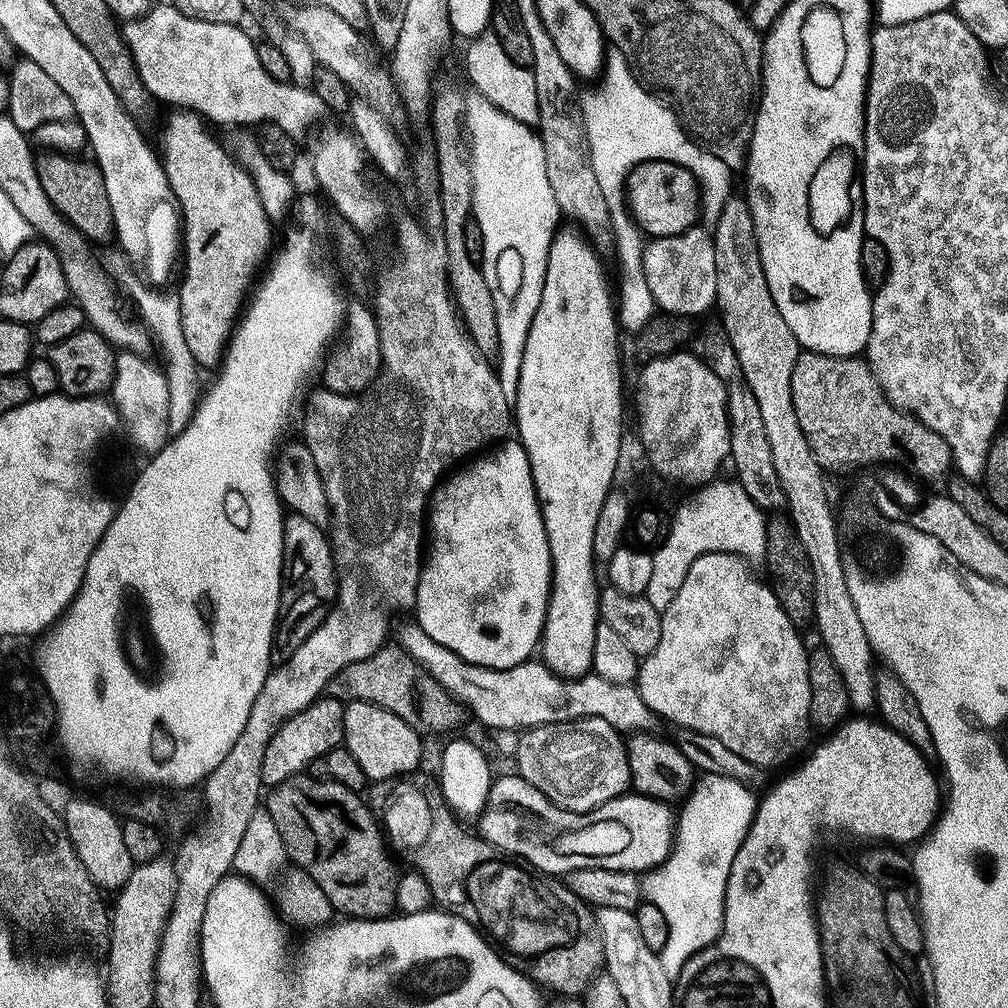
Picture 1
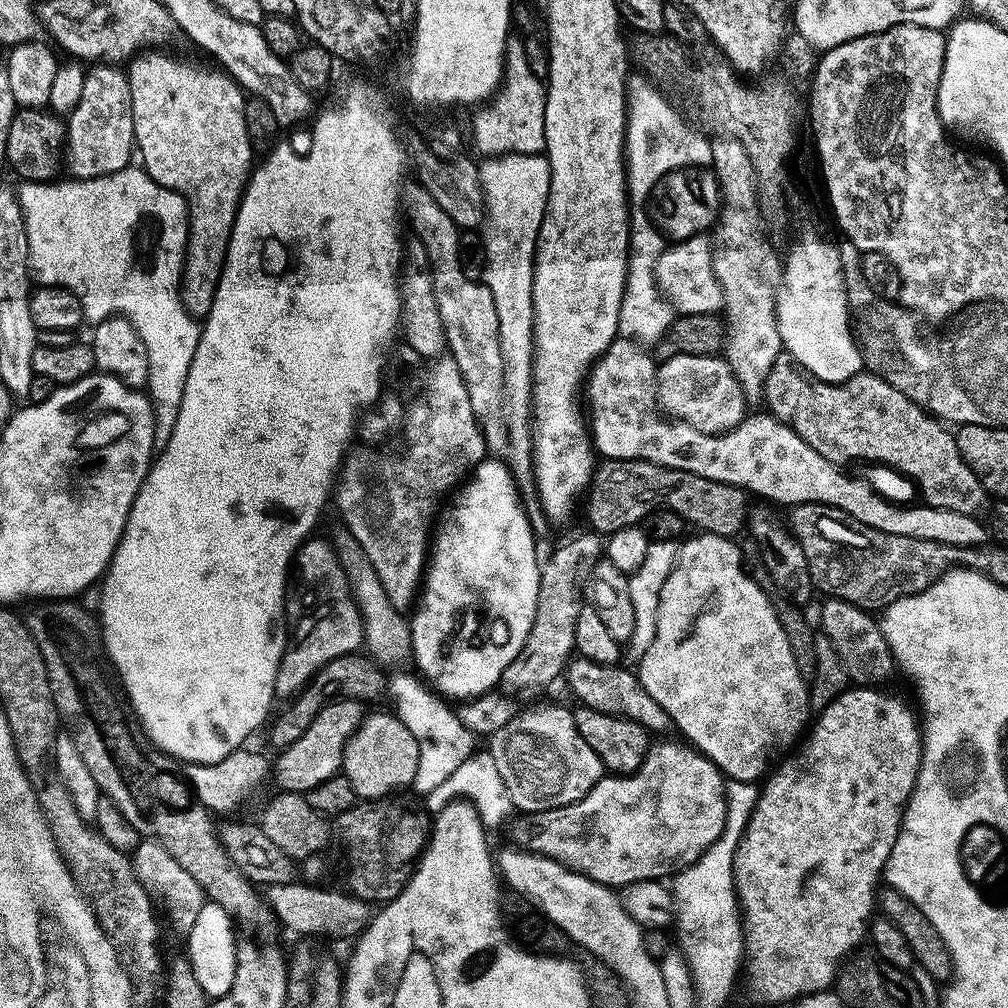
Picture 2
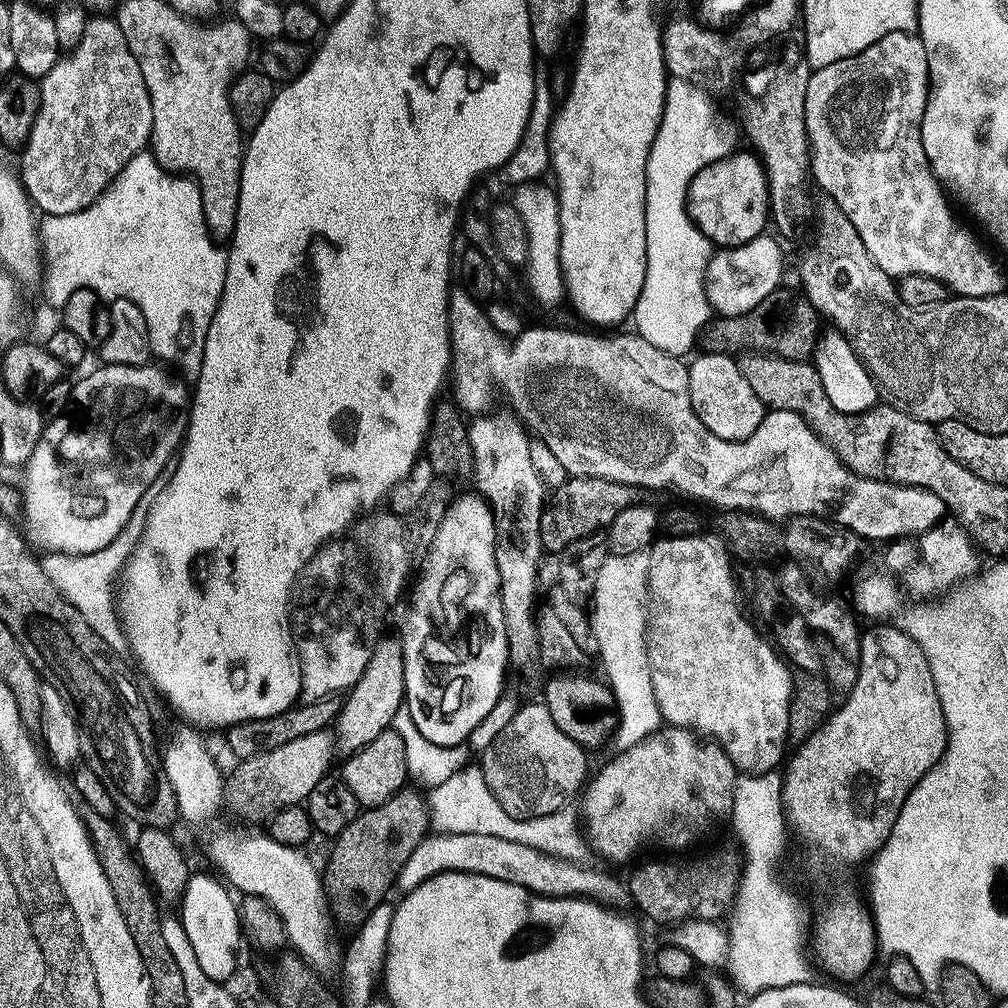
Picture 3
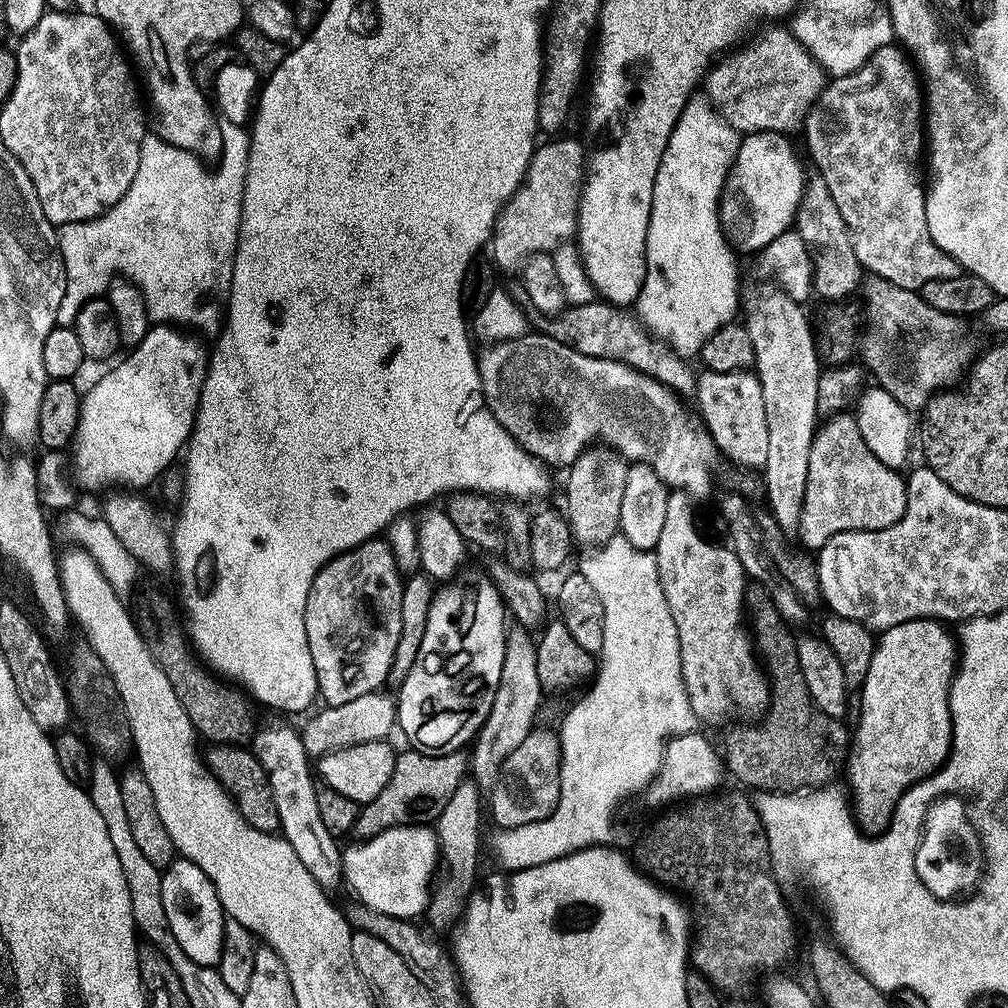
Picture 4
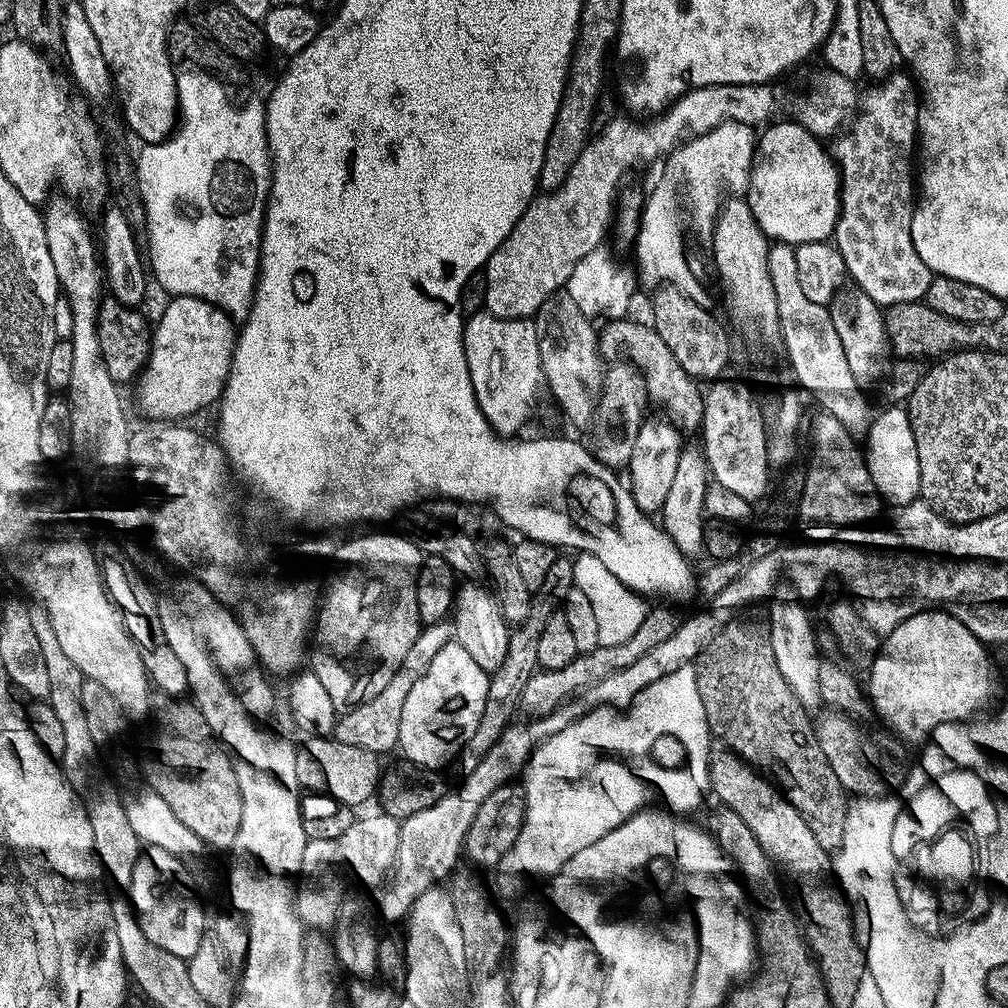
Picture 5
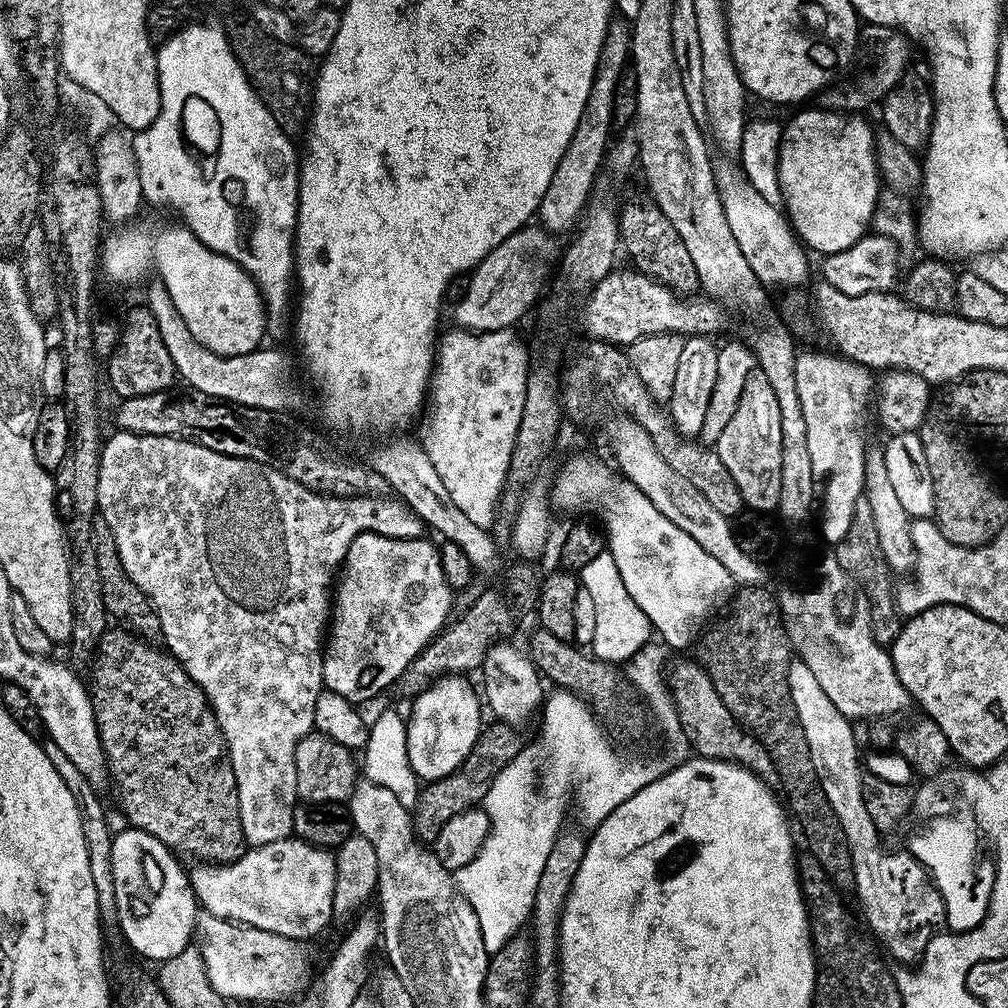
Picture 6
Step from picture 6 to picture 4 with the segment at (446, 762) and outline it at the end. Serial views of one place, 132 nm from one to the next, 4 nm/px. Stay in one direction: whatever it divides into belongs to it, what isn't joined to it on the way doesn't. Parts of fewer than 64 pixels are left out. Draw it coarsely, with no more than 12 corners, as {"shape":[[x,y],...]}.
{"shape":[[435,589],[398,686],[413,749],[461,751],[502,678],[504,600]]}

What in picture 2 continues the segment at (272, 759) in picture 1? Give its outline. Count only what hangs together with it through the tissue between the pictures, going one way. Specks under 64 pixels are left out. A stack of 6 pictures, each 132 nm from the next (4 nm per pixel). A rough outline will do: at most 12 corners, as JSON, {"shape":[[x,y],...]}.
{"shape":[[359,700],[330,701],[272,774],[306,794],[343,767],[366,715]]}

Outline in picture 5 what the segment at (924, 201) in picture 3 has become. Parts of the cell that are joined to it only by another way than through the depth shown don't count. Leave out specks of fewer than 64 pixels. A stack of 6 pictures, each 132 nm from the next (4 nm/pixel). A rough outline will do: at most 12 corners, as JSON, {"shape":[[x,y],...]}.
{"shape":[[896,70],[834,147],[851,279],[923,301],[914,246],[922,104]]}

